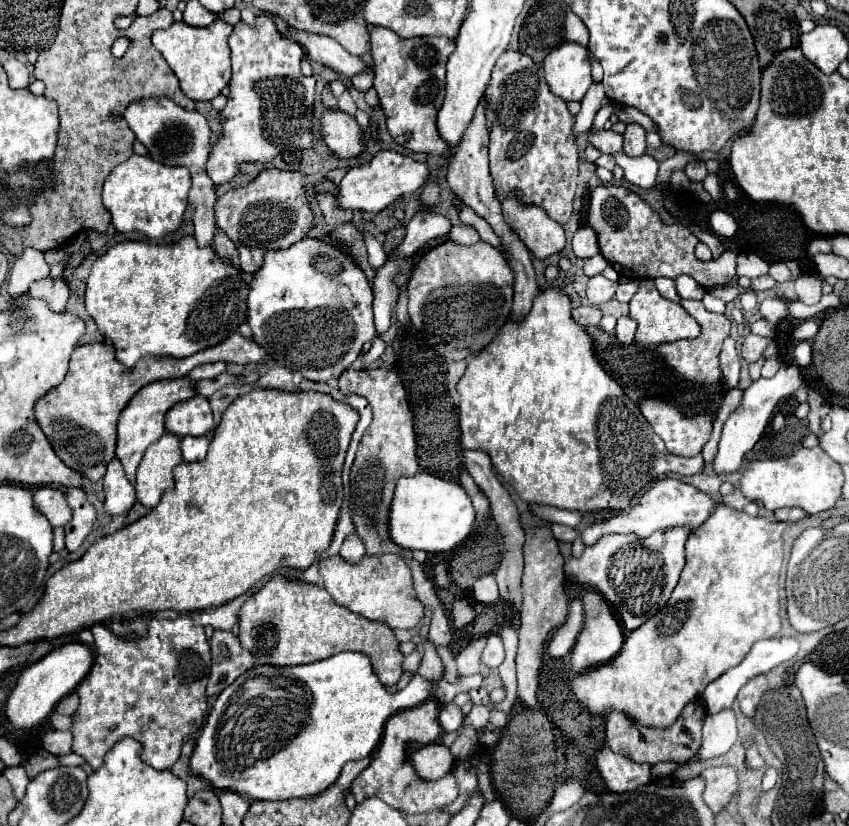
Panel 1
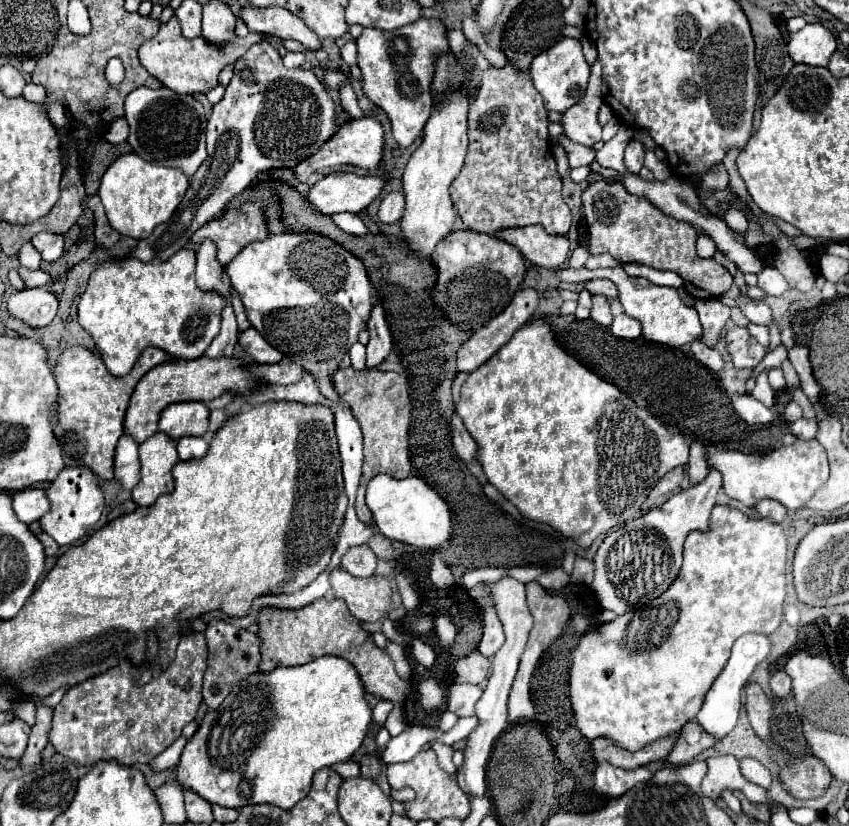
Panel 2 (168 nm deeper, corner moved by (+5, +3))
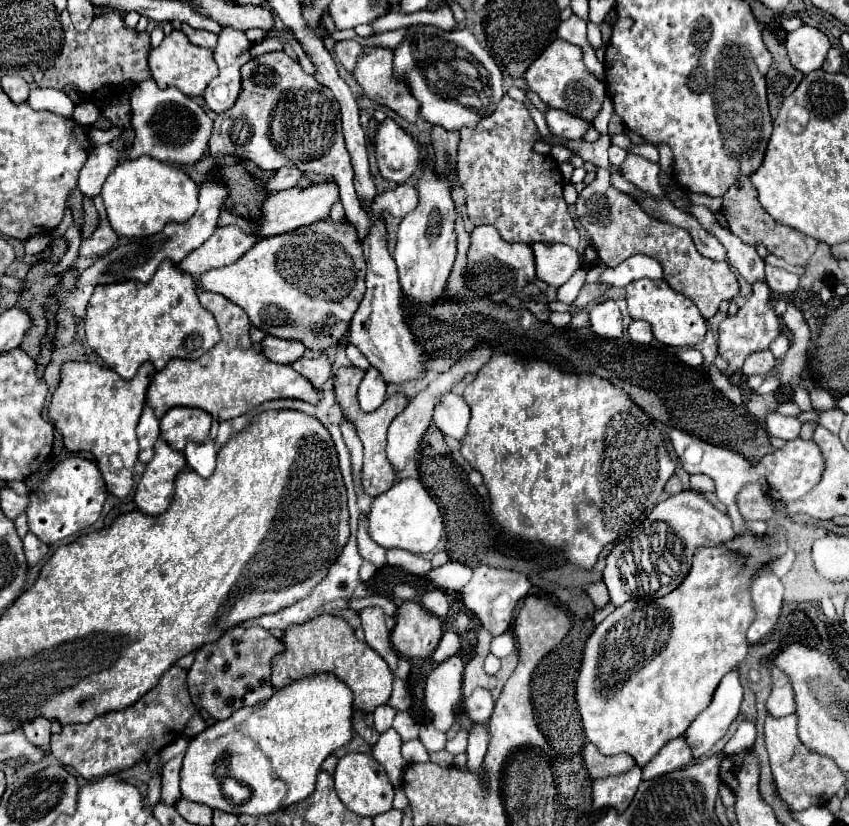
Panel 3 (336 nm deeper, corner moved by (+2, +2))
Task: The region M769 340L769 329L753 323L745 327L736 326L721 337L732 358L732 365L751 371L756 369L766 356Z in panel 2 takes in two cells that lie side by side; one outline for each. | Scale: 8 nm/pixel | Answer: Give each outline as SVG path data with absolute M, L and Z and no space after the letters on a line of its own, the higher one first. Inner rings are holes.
M749 323L745 327L752 339L756 339L759 344L763 344L765 348L769 349L770 333L767 327L753 323Z
M736 326L721 337L730 357L732 365L739 369L748 369L753 371L762 362L768 349L759 344L756 339L748 335L746 327Z

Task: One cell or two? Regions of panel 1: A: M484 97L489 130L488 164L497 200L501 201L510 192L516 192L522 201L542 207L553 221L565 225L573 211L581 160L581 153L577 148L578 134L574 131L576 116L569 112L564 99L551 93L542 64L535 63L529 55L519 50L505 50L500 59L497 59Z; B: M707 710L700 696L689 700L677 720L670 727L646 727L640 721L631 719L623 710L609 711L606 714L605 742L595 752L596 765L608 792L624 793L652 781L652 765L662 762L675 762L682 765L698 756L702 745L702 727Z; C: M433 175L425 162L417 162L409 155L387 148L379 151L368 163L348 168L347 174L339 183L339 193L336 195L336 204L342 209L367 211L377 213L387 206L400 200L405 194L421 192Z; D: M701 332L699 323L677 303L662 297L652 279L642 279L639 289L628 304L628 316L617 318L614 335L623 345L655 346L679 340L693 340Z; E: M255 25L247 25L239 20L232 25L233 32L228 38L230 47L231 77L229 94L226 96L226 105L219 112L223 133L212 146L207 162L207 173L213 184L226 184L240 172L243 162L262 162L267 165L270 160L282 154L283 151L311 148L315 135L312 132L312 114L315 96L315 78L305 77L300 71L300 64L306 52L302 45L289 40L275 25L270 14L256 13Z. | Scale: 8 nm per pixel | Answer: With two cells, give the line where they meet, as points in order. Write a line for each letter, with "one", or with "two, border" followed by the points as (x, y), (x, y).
A: one
B: two, border (606, 741), (613, 750), (651, 766)
C: one
D: two, border (628, 316), (636, 323), (634, 343)
E: one

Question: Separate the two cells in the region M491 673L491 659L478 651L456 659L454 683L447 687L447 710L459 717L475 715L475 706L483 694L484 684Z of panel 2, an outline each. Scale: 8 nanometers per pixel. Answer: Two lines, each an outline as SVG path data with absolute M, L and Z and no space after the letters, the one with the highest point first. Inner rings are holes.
M478 651L456 659L454 663L454 683L477 684L484 686L491 673L491 659L485 658Z
M452 683L447 687L447 710L459 717L475 715L475 706L483 694L484 686L470 683Z

